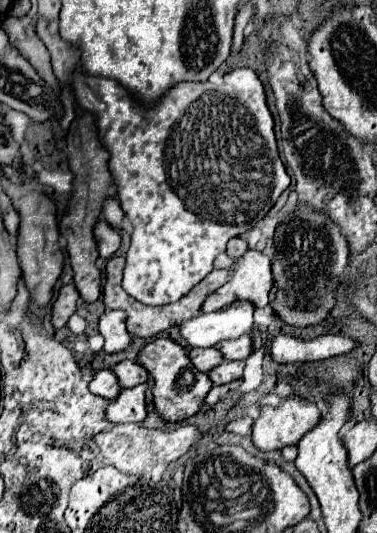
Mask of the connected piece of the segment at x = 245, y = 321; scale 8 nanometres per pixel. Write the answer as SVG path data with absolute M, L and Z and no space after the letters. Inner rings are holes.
M234 301L216 313L202 313L182 321L178 329L190 347L214 347L224 339L236 339L250 333L254 327L252 315L254 305L250 301Z

